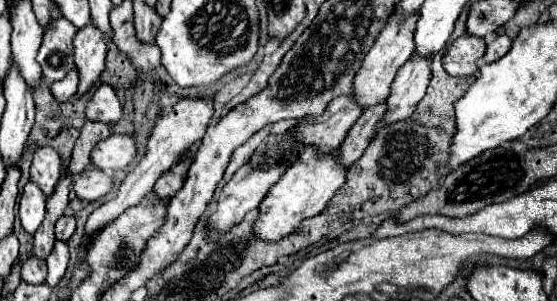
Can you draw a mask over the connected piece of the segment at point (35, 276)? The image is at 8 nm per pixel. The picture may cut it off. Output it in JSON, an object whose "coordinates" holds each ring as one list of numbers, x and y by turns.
{"coordinates":[[34,255,22,263,22,279,28,283,46,281,46,259,36,259]]}

